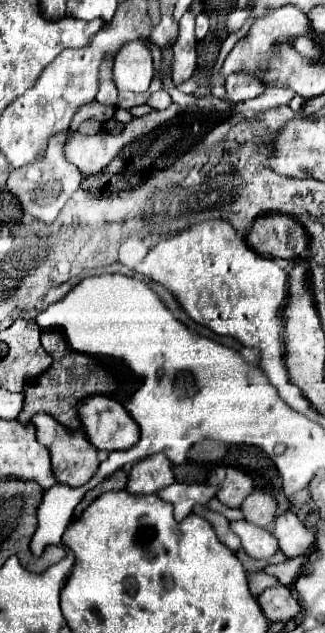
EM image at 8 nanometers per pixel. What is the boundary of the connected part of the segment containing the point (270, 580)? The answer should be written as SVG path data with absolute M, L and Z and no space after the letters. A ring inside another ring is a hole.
M260 571L260 573L250 573L250 575L248 575L248 581L250 581L250 593L252 593L254 597L258 597L262 591L266 591L266 589L270 589L270 587L278 587L278 585L280 585L278 579L274 579L272 575L268 575L268 573L264 573L264 571Z

